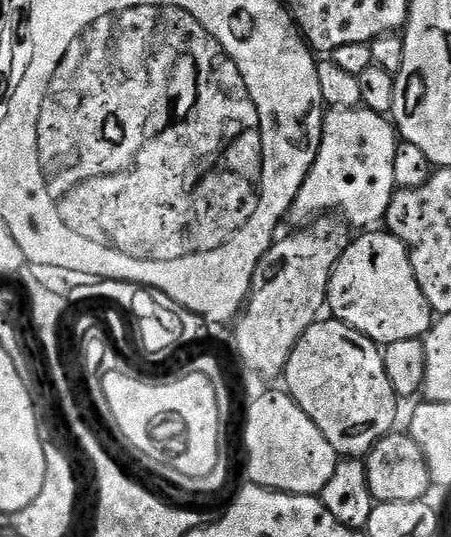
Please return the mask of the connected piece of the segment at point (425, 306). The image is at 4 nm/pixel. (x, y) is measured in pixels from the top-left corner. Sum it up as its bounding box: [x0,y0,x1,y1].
[327,230,432,346]

